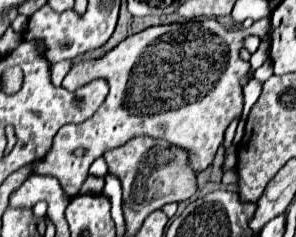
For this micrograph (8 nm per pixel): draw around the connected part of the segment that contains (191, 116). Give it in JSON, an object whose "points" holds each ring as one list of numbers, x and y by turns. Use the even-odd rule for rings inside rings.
{"points":[[216,18,206,20,188,20,182,24,168,24,168,26,150,26,138,34,132,34,124,38,118,46,114,46,110,52,106,52,100,58,80,60,74,62,70,72,64,78,64,88,76,90,78,86,102,76,110,82,110,94,104,100,104,104,96,110,92,118,88,118,82,124,68,124,58,130,54,136,52,150,38,162,34,162,34,174,52,174,56,177,68,197,79,194,82,182,88,176,90,164,102,156,110,148,118,148,126,144,128,140,136,136,150,136,166,140,172,146,178,146,188,152,188,166,200,174,206,170,214,154,218,152,220,144,224,142,224,132,230,126,234,118,242,114,244,108,244,92,242,92,242,80,250,72,250,62,244,62,238,52,242,48,242,40,248,34,256,34,260,38,270,36,270,18,262,18,254,22,250,28,240,30,226,30],[76,148,82,148,84,154,80,158,72,156]]}

